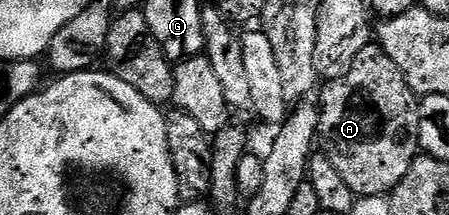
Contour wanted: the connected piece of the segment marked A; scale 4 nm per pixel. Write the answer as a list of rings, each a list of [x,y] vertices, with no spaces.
[[[370,45],[354,57],[350,69],[342,77],[329,79],[319,92],[320,108],[319,142],[324,142],[323,154],[330,157],[334,169],[342,173],[342,181],[358,197],[365,195],[387,196],[410,173],[410,165],[421,154],[418,125],[420,124],[420,99],[410,89],[402,69],[390,61],[379,45]]]

